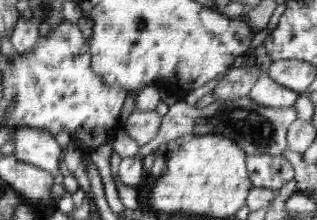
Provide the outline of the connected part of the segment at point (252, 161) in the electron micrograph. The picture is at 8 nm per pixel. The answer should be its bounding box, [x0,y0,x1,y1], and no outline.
[246,155,294,191]

